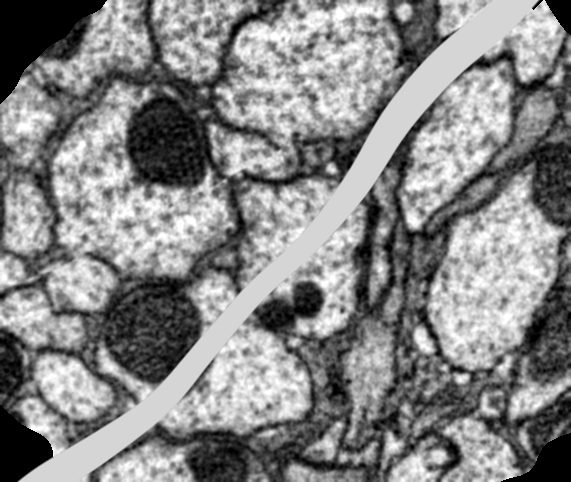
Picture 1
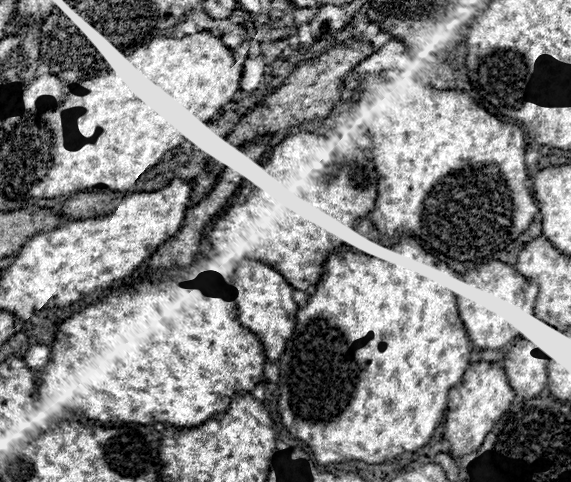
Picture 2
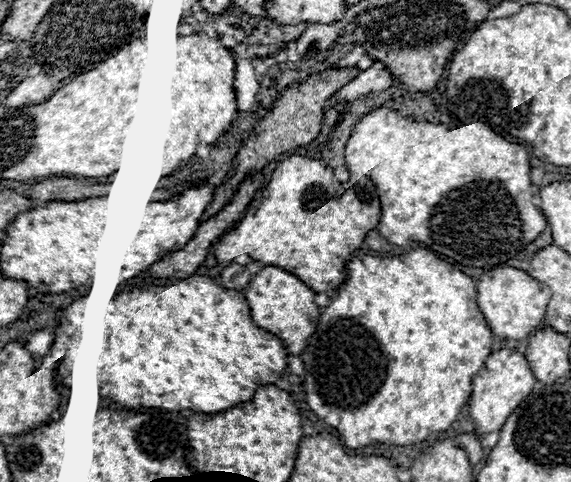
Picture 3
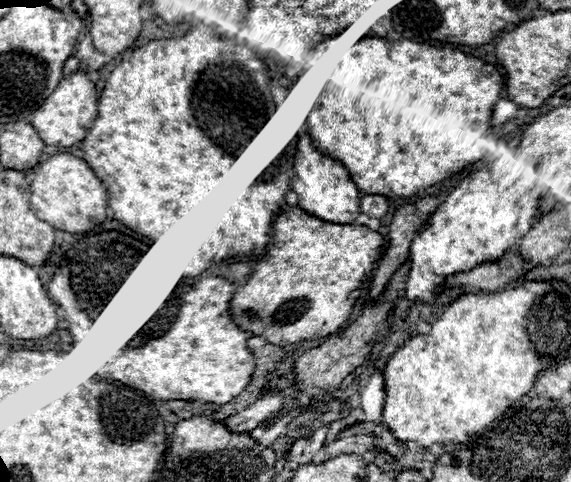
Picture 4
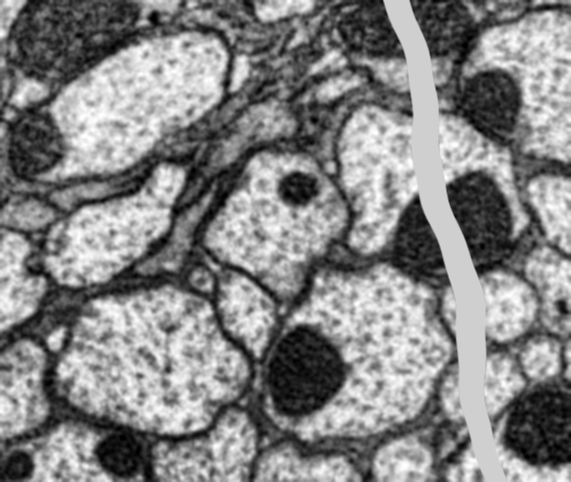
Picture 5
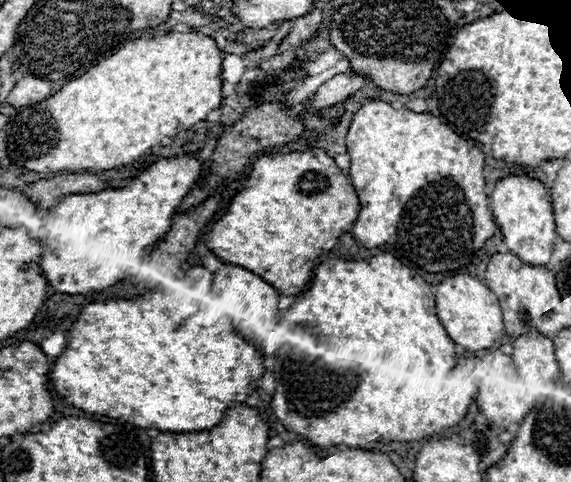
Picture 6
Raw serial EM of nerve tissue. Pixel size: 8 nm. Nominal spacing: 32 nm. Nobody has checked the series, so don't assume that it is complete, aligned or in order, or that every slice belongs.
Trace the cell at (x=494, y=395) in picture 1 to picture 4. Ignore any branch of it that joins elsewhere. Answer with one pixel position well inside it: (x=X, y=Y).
(x=409, y=481)

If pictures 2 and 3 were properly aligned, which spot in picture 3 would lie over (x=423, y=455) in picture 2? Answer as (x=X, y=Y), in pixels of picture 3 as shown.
(x=447, y=439)

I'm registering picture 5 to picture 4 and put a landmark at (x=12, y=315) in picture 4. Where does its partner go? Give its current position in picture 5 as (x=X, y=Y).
(x=570, y=201)

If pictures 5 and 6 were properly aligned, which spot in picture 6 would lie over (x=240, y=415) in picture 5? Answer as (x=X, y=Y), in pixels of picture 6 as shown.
(x=247, y=413)

